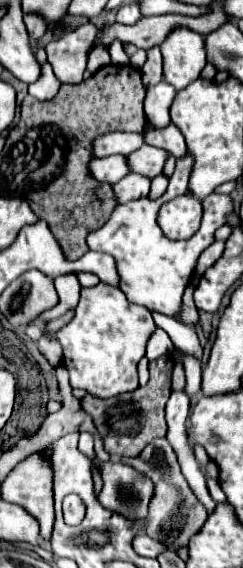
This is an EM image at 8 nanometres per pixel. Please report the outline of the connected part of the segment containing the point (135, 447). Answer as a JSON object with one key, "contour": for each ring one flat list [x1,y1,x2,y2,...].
{"contour":[[163,355,149,363,149,383,143,387,137,387,131,393,121,393,109,399,99,399,93,395,85,395,81,399,83,411,87,411,95,423,97,433,103,437,105,451,117,459,117,457,135,457,139,455,145,445,149,445,155,437,167,435,167,423,165,423,165,403,169,399,169,385,171,385,171,369,173,369,173,357]]}

